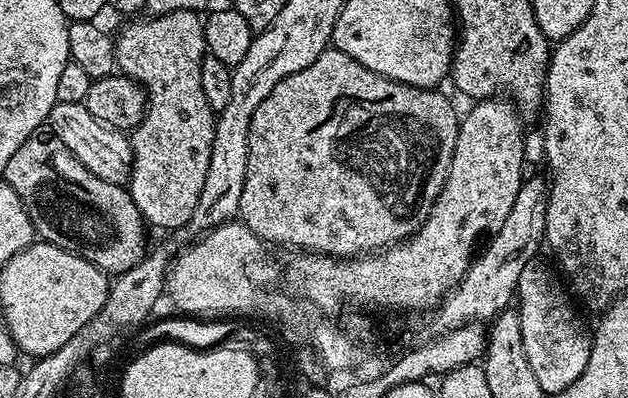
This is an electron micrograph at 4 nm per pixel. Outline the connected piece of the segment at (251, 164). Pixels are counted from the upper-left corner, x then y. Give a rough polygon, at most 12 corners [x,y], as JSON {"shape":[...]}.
{"shape":[[327,49],[251,117],[240,222],[410,239],[459,111]]}

